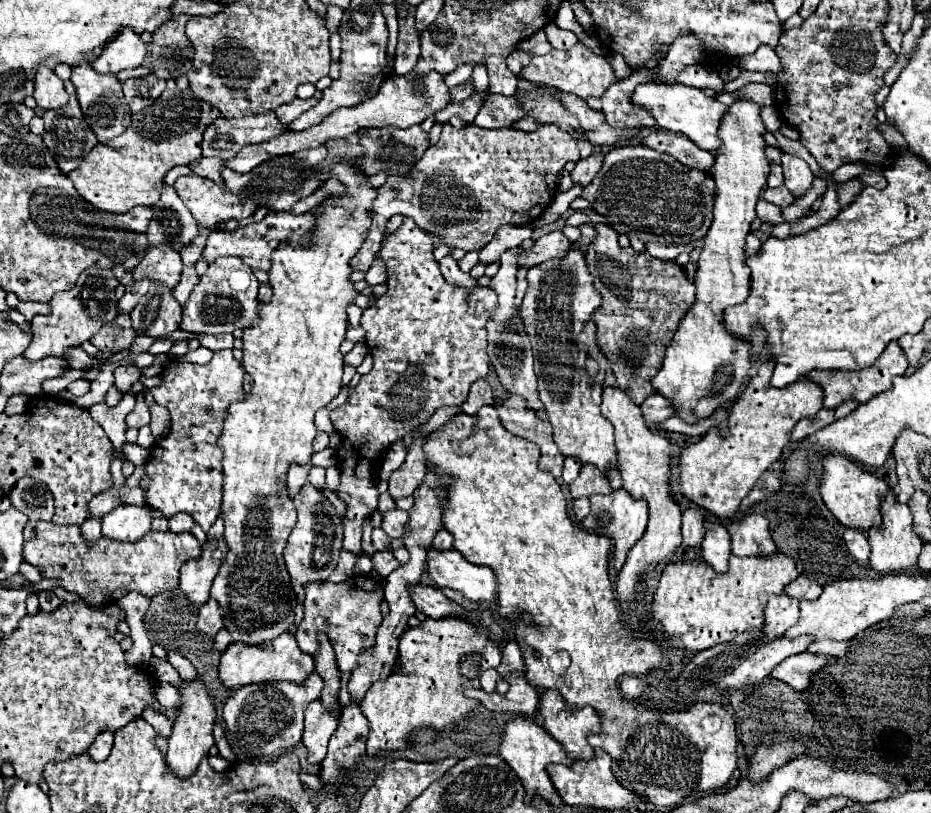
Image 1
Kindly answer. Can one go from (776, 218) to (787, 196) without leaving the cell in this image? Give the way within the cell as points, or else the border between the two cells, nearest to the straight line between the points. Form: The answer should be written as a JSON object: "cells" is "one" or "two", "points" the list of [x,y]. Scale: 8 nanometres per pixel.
{"cells":"two","points":[[762,198],[764,200],[767,200],[768,202],[771,202],[772,204],[775,204],[776,206],[779,206],[782,209]]}

